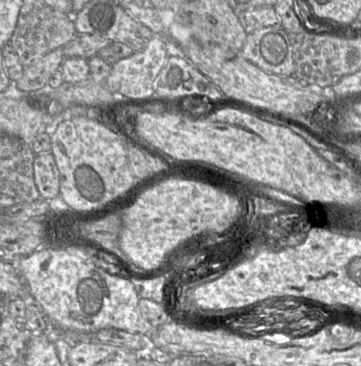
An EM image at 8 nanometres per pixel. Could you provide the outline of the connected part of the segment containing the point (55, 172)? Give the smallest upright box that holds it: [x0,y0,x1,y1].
[33,152,60,200]

